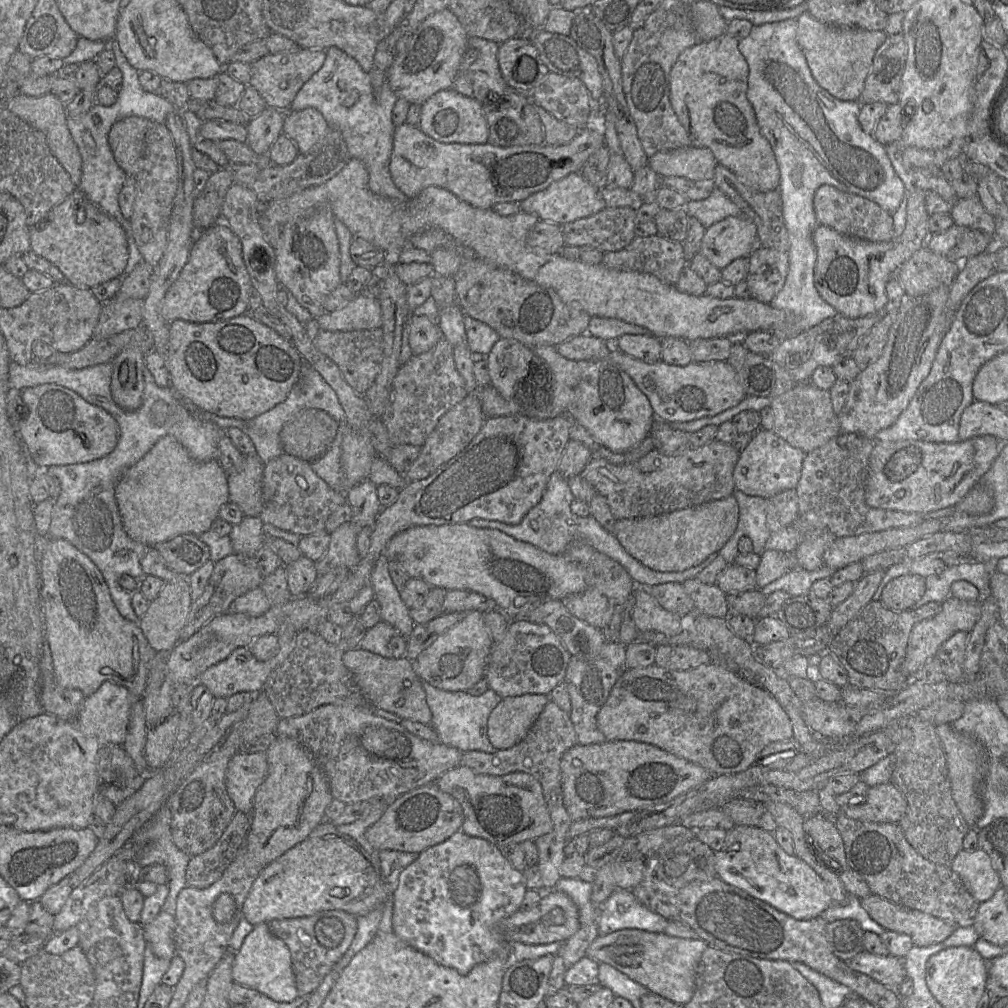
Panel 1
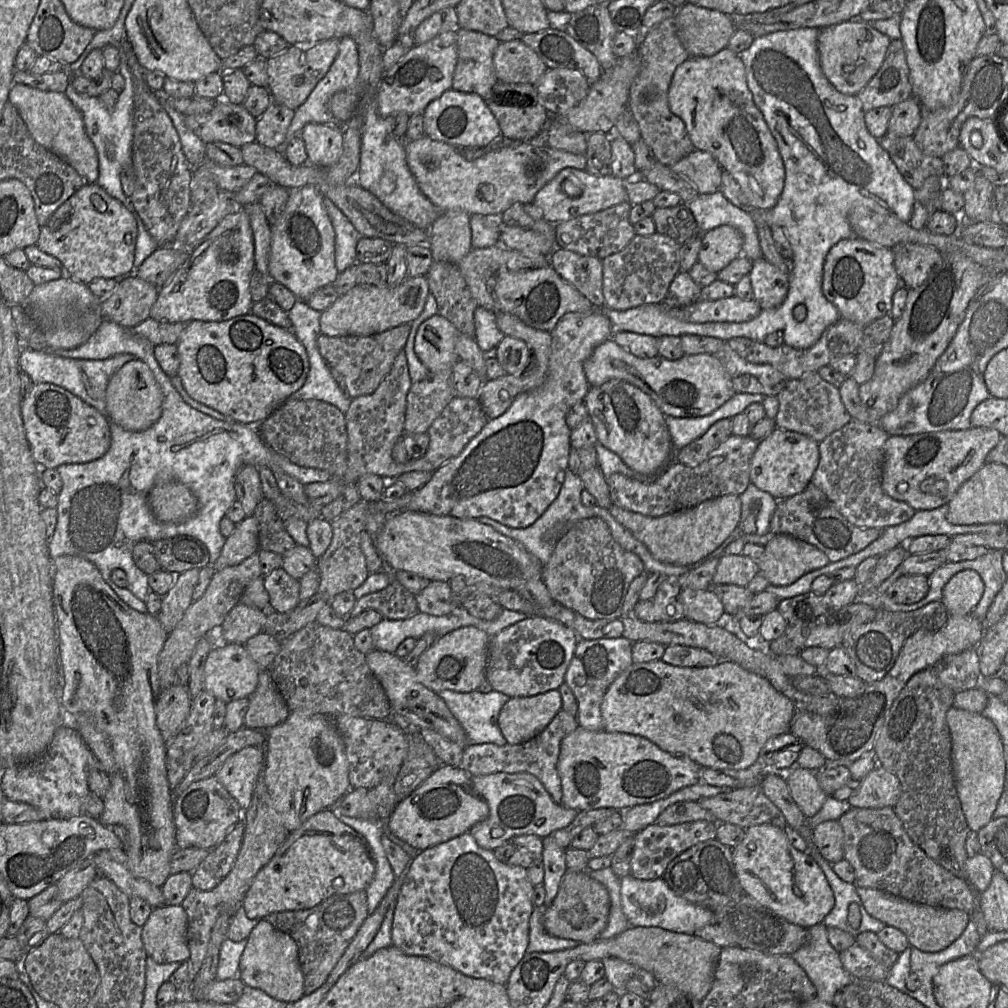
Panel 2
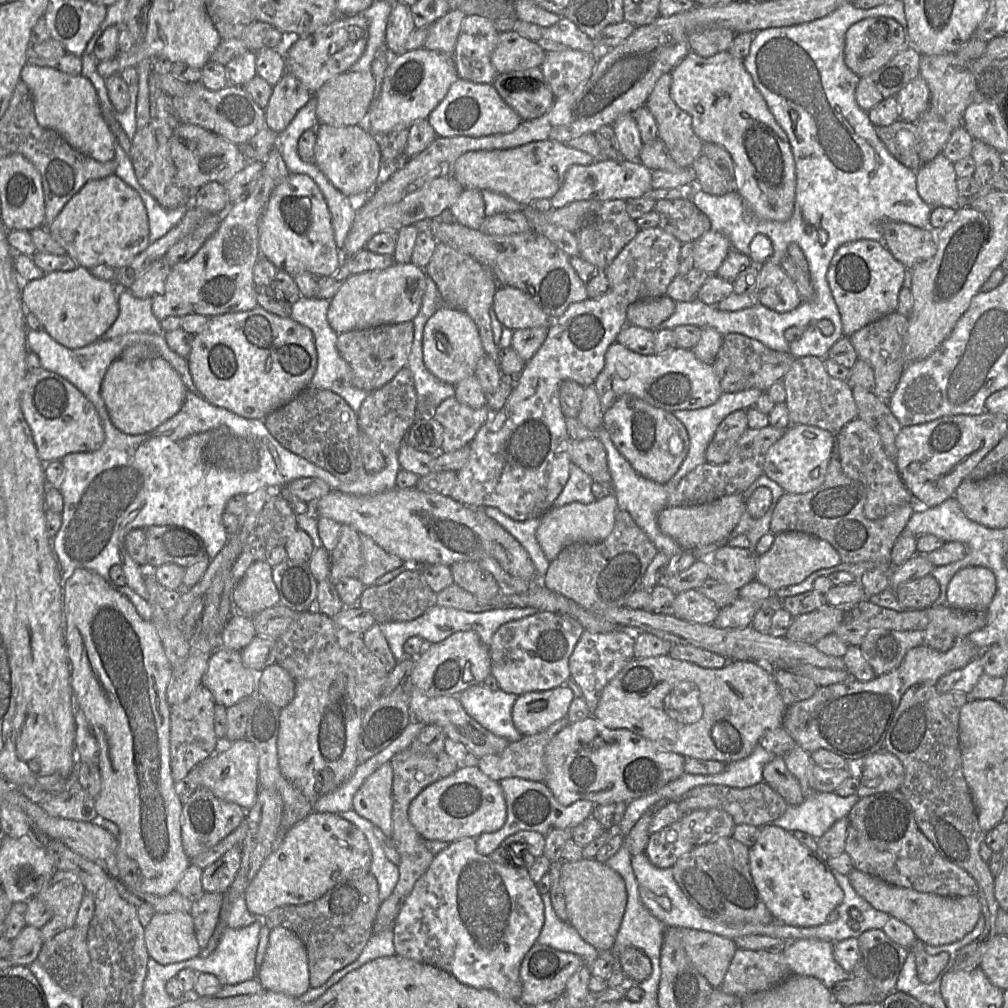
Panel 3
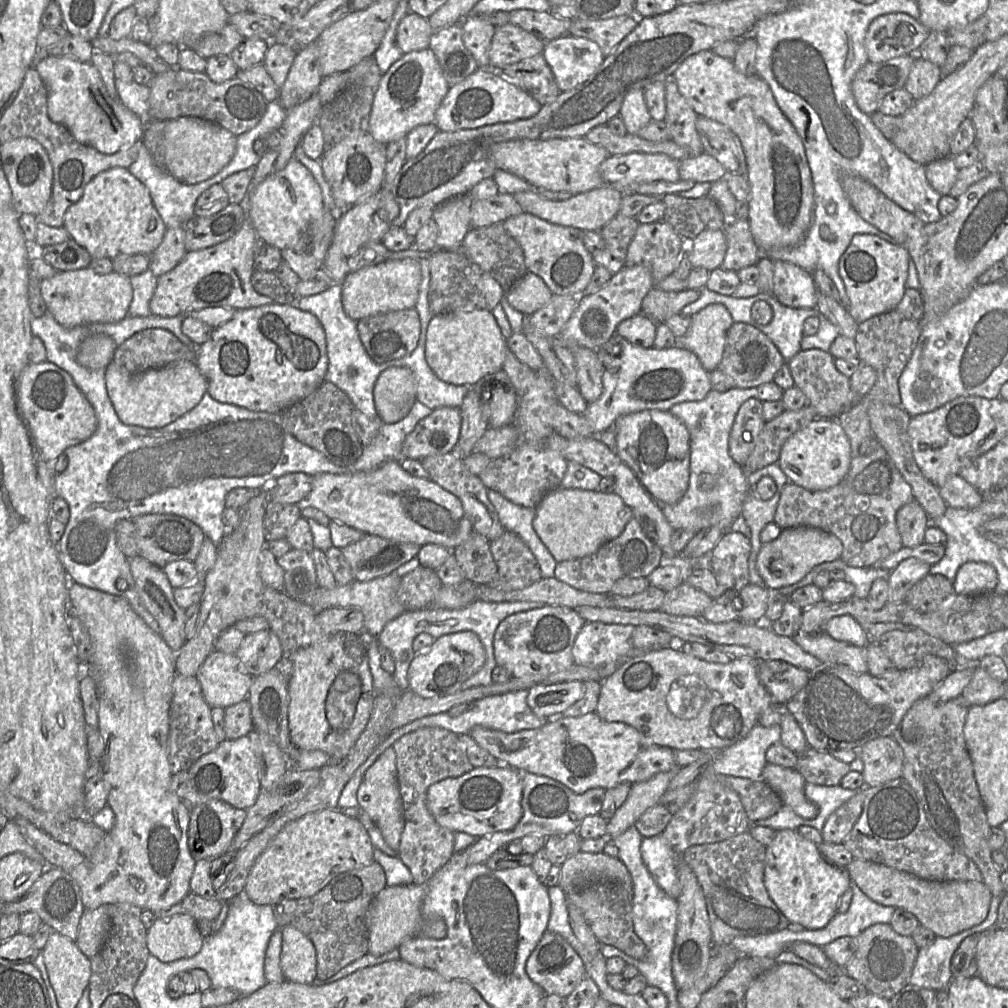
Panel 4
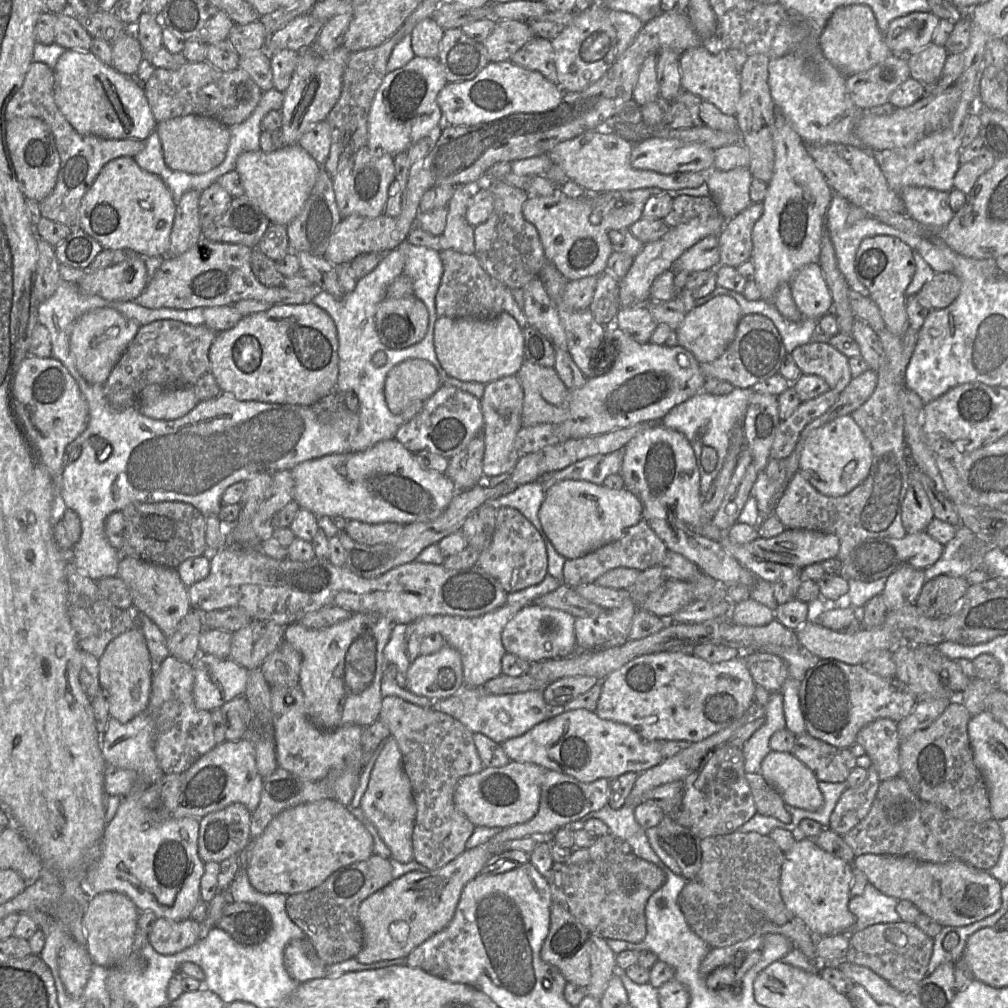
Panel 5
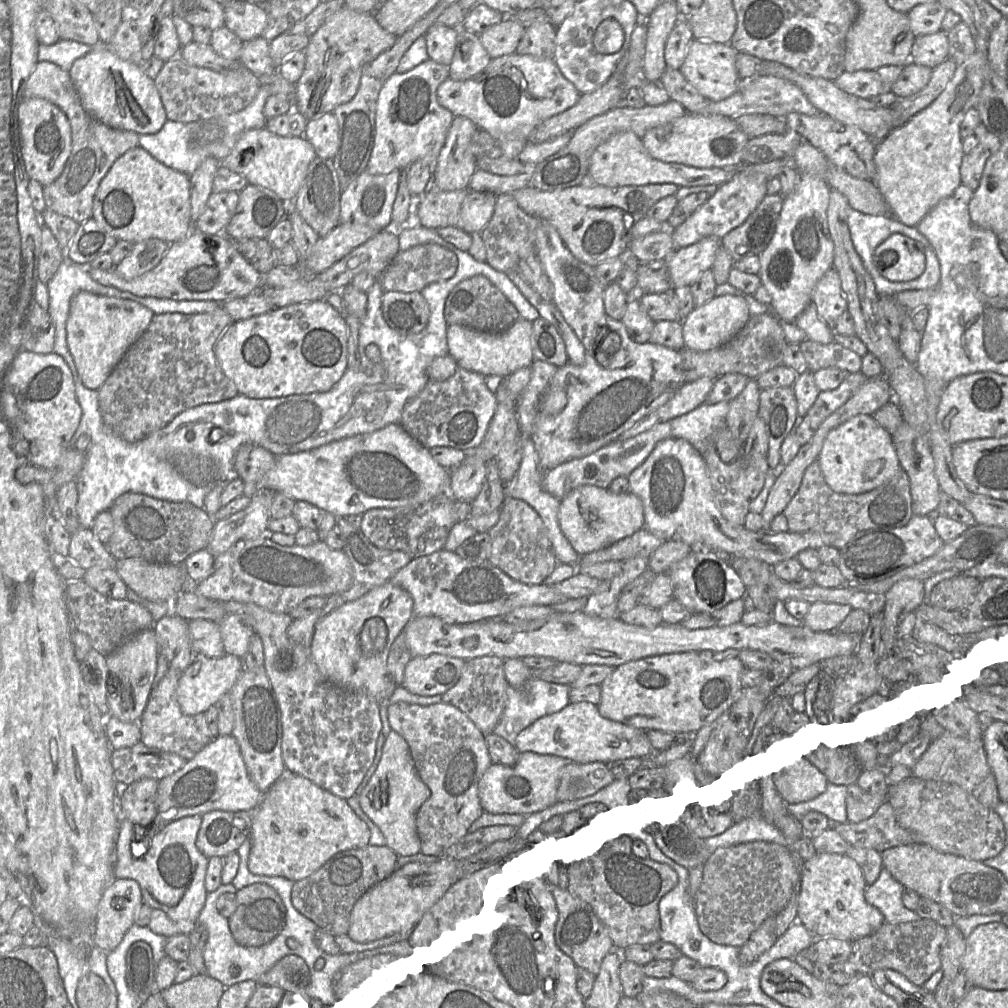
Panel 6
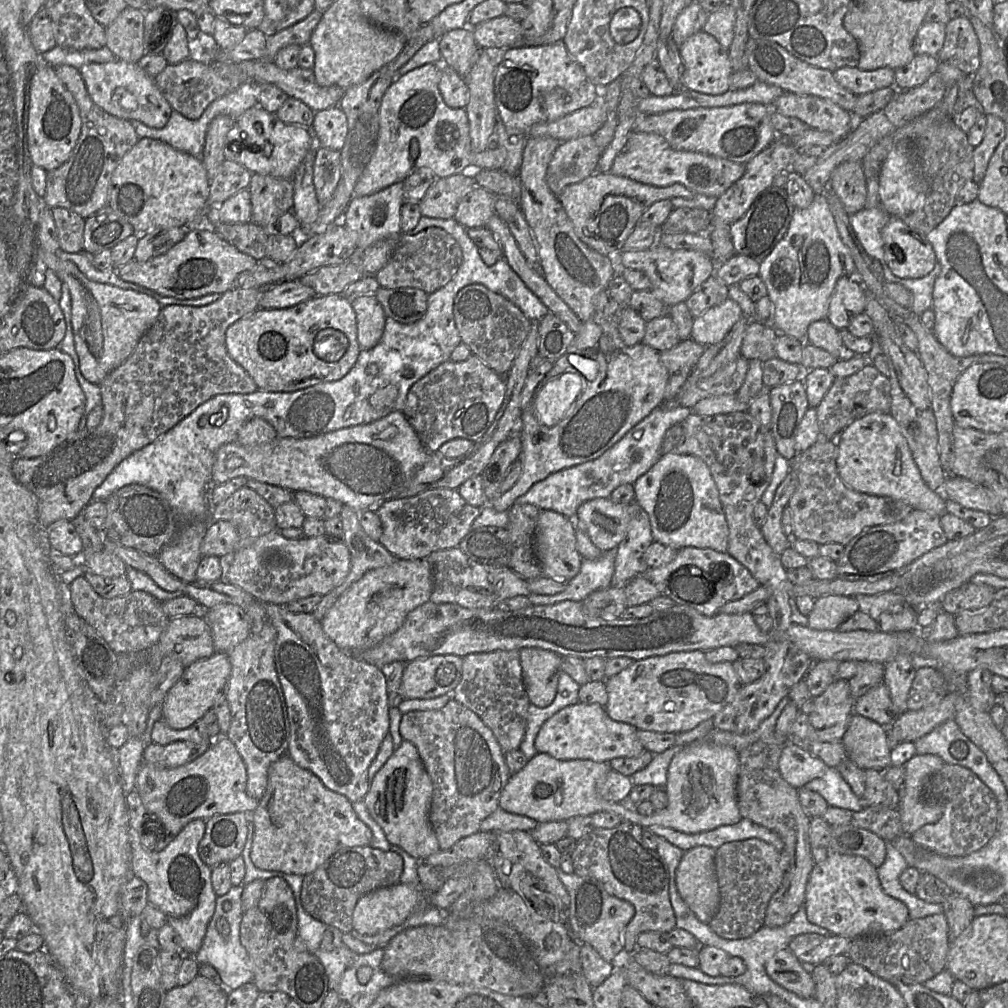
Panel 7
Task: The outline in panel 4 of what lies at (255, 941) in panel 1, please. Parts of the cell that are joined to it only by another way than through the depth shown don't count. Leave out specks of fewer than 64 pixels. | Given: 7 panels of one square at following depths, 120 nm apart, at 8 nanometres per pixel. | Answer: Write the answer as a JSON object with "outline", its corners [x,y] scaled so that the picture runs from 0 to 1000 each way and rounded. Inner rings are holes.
{"outline":[[[290,919],[278,921],[278,958],[283,972],[310,976],[313,971],[313,942],[310,934]]]}

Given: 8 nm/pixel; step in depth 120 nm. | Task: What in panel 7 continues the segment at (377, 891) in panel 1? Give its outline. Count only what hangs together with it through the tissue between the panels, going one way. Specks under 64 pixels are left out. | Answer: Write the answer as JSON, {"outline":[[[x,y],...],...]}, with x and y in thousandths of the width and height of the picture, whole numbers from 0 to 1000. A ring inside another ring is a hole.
{"outline":[[[285,747],[268,759],[263,788],[248,812],[252,817],[248,850],[255,861],[264,864],[304,869],[333,844],[366,839],[369,833],[368,822],[355,812],[349,796],[341,789],[326,784],[313,769],[295,759]]]}

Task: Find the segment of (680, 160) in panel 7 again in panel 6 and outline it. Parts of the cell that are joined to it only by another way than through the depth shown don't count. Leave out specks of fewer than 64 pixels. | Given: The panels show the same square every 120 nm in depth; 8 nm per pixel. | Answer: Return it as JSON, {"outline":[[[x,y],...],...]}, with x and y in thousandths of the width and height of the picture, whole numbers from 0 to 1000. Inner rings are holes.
{"outline":[[[613,131],[595,143],[584,160],[583,173],[590,183],[603,186],[668,182],[673,186],[710,184],[711,187],[725,178],[729,168],[692,167],[648,157],[638,144],[637,137],[628,131]]]}

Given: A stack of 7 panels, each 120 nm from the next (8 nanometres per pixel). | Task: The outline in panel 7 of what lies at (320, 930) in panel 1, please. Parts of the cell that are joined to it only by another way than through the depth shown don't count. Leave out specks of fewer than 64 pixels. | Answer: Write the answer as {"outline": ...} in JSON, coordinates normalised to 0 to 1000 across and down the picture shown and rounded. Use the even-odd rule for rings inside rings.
{"outline":[[[368,839],[339,841],[328,848],[313,864],[302,869],[298,894],[303,904],[312,912],[345,927],[350,923],[349,908],[357,891],[371,883],[395,876],[401,862],[400,851],[389,844],[379,844]]]}

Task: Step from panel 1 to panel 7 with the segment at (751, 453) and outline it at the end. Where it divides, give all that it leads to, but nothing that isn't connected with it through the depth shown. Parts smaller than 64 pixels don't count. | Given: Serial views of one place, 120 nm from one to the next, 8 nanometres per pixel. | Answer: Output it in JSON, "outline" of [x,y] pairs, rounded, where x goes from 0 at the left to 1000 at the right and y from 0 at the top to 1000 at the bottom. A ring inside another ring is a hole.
{"outline":[[[867,409],[848,417],[830,433],[829,439],[830,467],[844,485],[894,496],[906,506],[930,511],[938,508],[938,493],[934,487],[925,487],[916,477],[894,425],[882,409]]]}

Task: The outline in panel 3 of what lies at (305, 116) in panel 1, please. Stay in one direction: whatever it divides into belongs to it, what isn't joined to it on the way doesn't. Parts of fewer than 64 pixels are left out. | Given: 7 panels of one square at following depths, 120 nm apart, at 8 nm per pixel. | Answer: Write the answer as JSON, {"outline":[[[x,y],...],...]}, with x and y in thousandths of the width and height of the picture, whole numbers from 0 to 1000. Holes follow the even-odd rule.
{"outline":[[[317,123],[313,127],[313,163],[324,178],[343,195],[351,197],[352,202],[361,200],[375,184],[379,161],[377,140],[362,124],[333,126]]]}

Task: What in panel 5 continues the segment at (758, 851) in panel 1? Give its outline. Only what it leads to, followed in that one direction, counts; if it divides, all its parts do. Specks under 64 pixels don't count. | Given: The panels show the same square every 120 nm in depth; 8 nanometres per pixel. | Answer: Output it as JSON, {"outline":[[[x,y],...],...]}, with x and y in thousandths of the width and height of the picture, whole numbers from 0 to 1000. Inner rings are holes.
{"outline":[[[792,830],[787,840],[779,846],[775,861],[774,886],[782,901],[801,919],[810,930],[822,927],[835,927],[848,916],[848,909],[841,901],[844,892],[843,882],[846,874],[846,859],[813,840],[807,832]]]}

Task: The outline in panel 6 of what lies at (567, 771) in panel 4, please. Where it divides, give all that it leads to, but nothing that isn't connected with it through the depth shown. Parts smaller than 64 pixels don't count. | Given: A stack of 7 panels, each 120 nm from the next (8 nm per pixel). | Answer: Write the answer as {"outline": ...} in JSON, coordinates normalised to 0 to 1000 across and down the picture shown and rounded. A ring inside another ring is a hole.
{"outline":[[[582,696],[564,697],[557,706],[535,713],[515,728],[511,741],[516,748],[525,746],[553,750],[573,759],[592,756],[606,758],[627,752],[648,752],[651,746],[640,725],[602,714],[595,709],[592,700]]]}

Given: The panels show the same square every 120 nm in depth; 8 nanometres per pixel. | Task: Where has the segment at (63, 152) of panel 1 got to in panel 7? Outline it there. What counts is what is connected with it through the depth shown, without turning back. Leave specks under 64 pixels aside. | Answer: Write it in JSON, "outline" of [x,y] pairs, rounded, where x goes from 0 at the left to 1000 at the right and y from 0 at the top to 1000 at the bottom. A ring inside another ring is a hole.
{"outline":[[[114,58],[105,63],[87,63],[78,71],[91,100],[101,109],[114,116],[138,120],[151,127],[163,126],[172,108],[156,87],[152,77],[135,63]]]}

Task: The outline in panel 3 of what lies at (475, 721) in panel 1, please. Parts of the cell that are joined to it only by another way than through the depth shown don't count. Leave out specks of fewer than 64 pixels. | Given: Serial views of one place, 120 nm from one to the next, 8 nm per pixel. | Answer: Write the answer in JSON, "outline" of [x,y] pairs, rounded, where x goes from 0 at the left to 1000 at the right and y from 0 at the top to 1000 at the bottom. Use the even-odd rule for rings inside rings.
{"outline":[[[476,679],[461,684],[453,691],[463,708],[492,730],[501,732],[506,737],[519,731],[508,714],[508,702],[514,691],[513,689],[497,684],[486,685],[480,679]]]}

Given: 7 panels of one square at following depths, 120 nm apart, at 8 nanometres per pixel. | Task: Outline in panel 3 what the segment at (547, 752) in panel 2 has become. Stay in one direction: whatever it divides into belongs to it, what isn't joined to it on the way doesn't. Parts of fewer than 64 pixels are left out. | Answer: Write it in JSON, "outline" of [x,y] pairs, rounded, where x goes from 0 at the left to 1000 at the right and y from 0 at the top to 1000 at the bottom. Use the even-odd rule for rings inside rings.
{"outline":[[[560,711],[541,724],[505,737],[496,747],[475,752],[473,761],[486,773],[496,775],[515,771],[522,774],[539,775],[543,769],[541,743],[547,733],[565,718]]]}

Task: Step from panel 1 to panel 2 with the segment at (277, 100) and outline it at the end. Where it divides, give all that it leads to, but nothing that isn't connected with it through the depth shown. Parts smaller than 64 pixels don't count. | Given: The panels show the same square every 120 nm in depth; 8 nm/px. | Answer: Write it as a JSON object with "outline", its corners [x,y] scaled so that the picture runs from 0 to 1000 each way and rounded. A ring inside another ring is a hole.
{"outline":[[[338,38],[313,44],[288,45],[283,51],[265,59],[265,87],[270,96],[294,109],[303,101],[314,82],[323,74],[336,52]]]}

